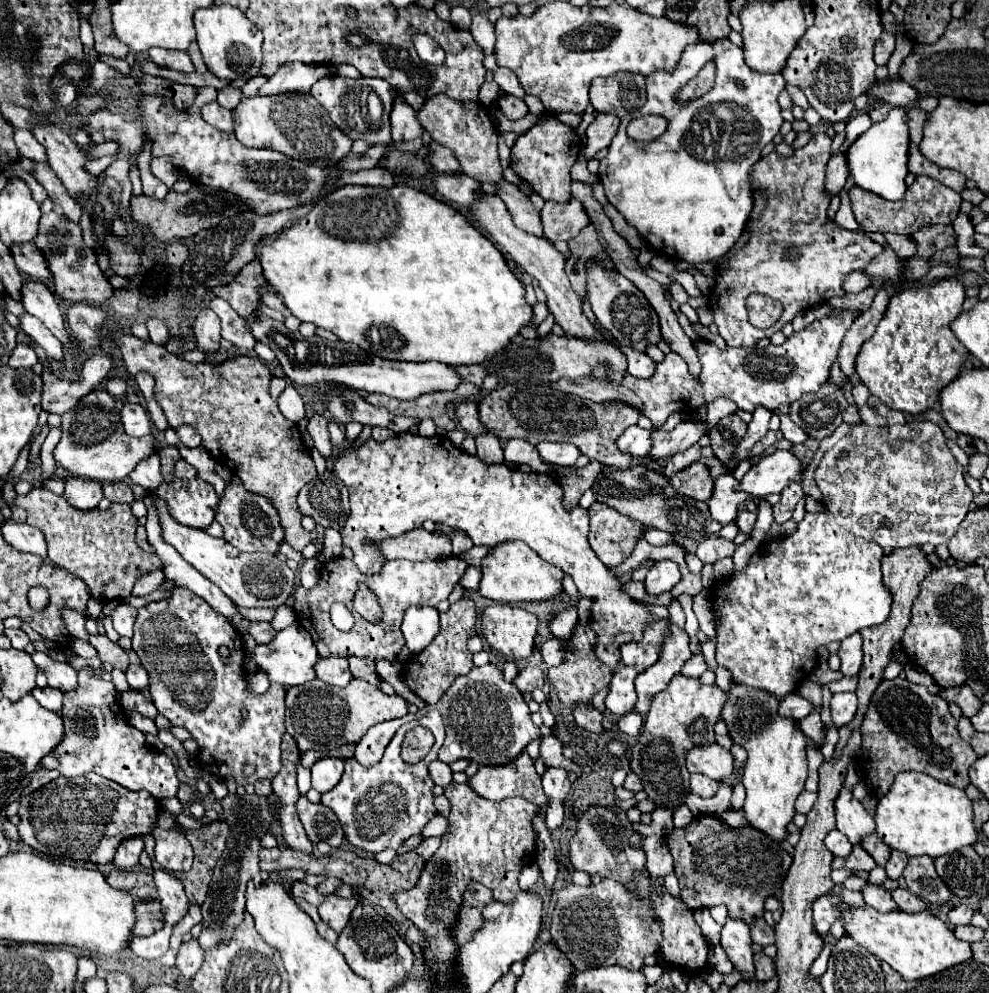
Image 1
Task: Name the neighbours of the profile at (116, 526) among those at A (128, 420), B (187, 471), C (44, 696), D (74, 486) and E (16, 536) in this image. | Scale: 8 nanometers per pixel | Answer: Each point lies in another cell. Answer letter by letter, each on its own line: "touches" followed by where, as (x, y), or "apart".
A: apart
B: apart
C: apart
D: touches (75, 506)
E: touches (42, 534)

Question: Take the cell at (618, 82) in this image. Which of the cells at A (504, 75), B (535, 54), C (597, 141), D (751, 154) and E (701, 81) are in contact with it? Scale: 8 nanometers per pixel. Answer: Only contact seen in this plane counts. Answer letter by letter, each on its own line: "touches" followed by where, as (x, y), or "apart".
A: apart
B: touches (609, 76)
C: touches (609, 113)
D: touches (646, 95)
E: apart

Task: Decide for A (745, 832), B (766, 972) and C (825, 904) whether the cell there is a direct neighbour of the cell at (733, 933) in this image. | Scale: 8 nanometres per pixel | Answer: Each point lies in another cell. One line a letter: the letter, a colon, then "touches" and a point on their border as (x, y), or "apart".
A: touches (745, 925)
B: touches (754, 966)
C: apart

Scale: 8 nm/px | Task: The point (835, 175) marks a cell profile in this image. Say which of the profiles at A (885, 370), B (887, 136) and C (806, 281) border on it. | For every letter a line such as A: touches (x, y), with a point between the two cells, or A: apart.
A: apart
B: touches (845, 162)
C: touches (824, 179)

